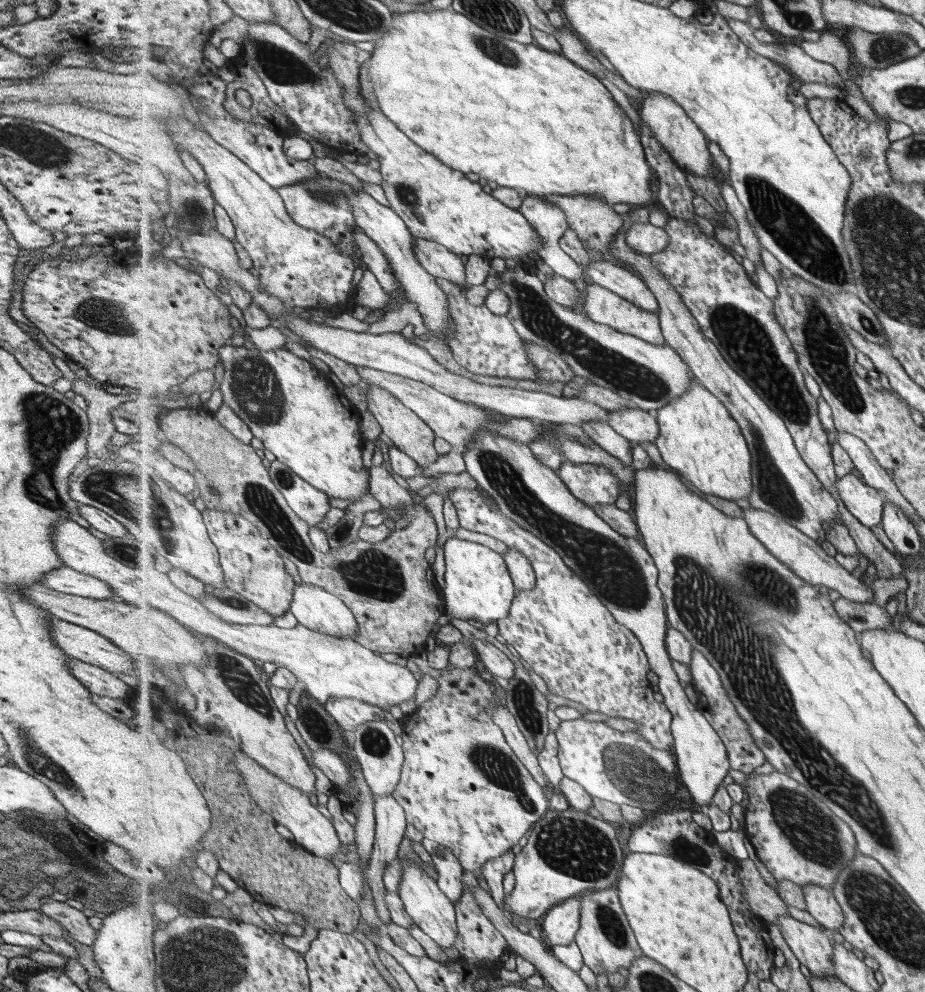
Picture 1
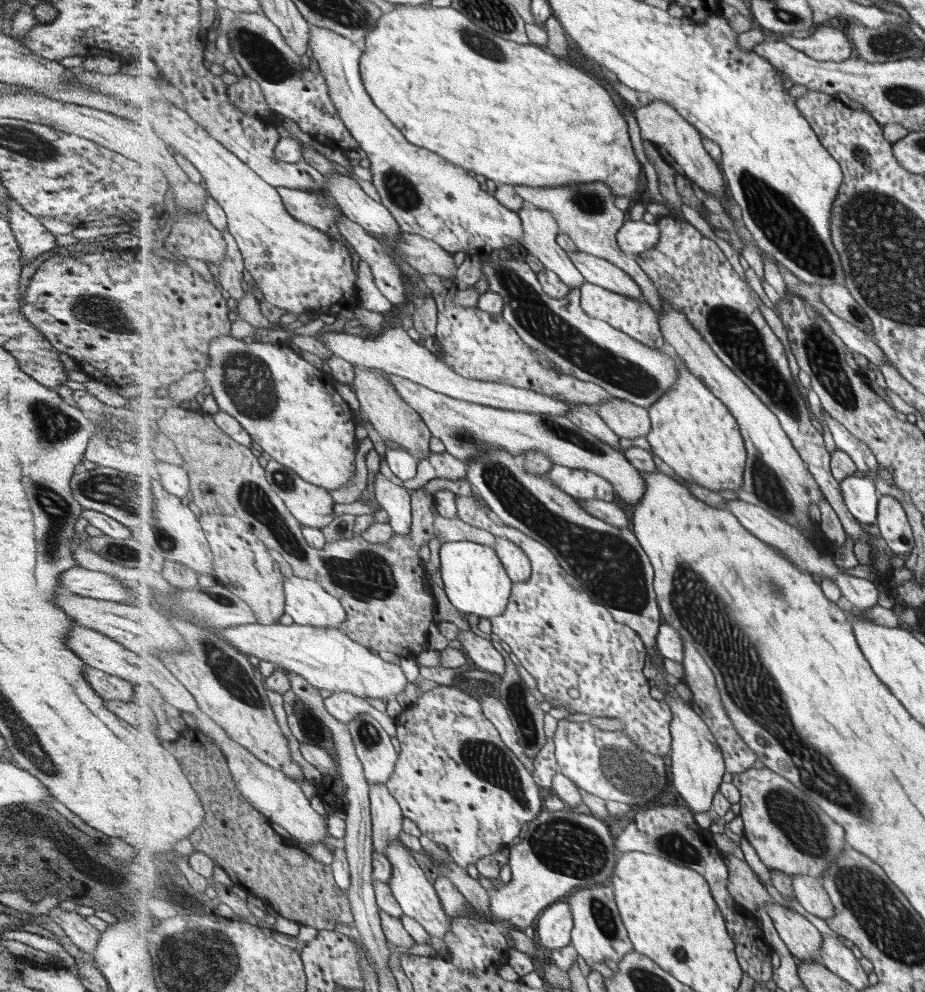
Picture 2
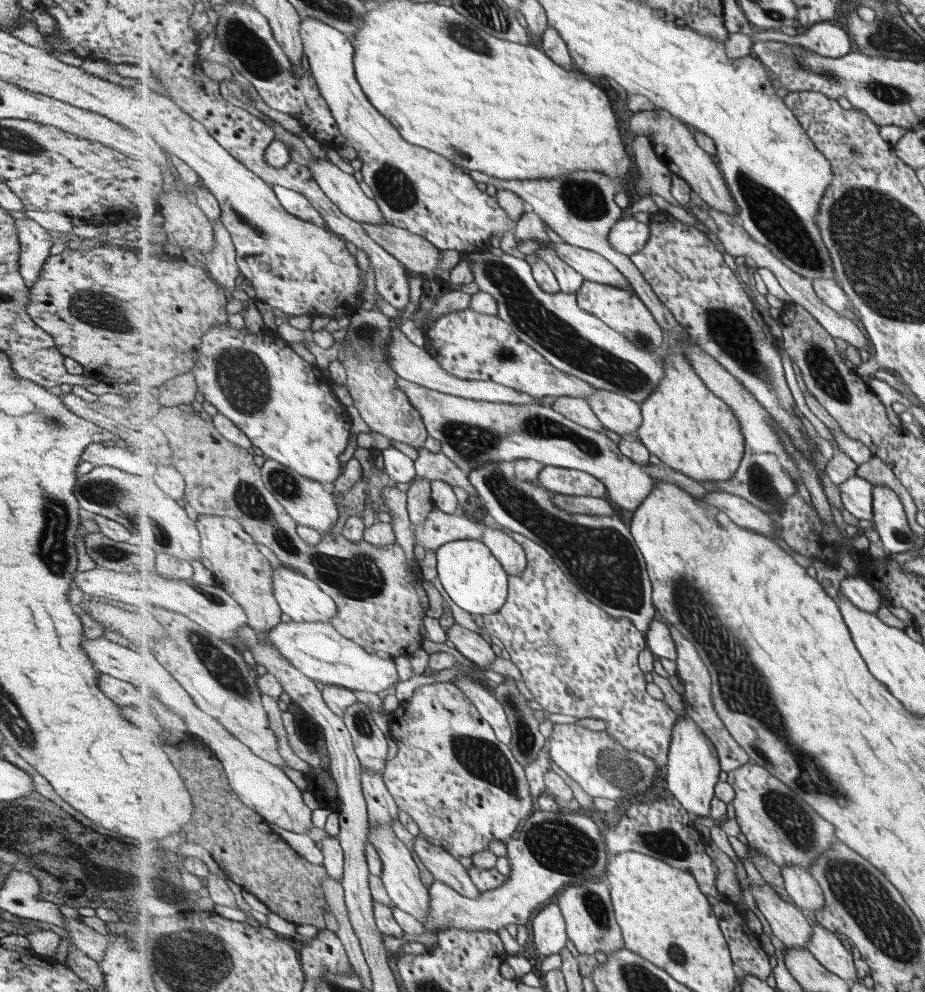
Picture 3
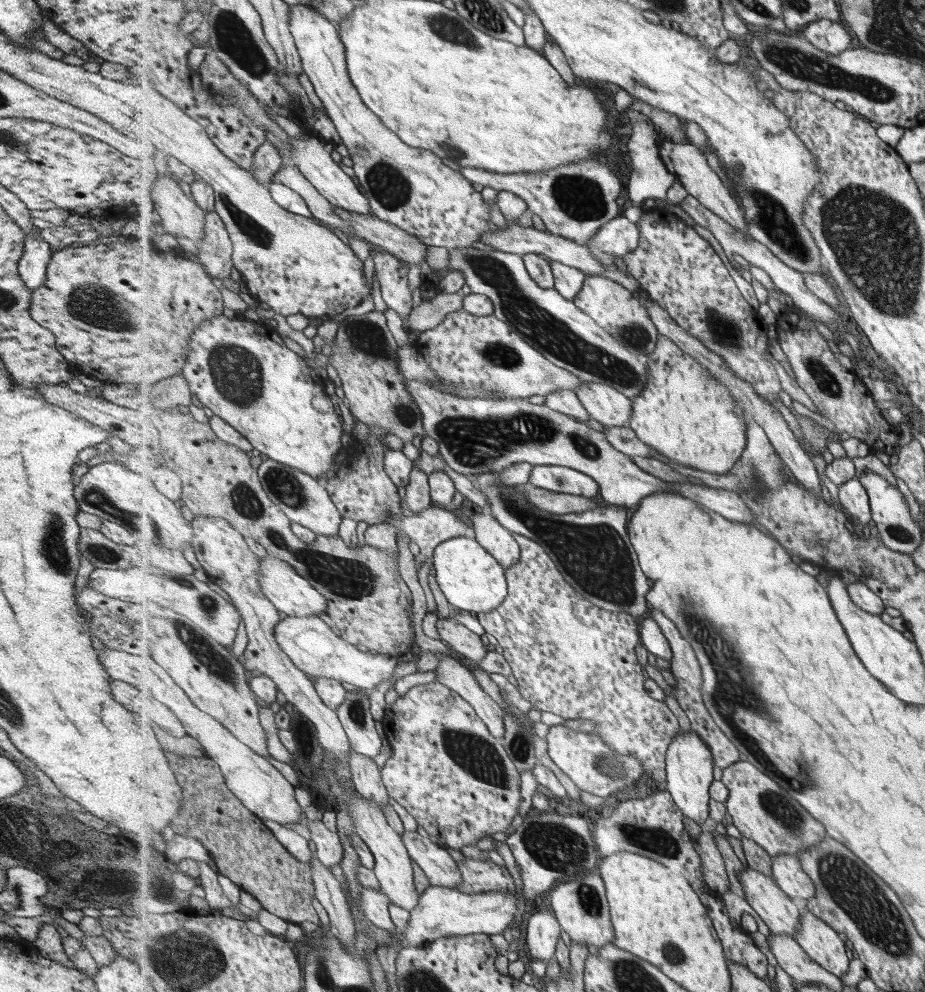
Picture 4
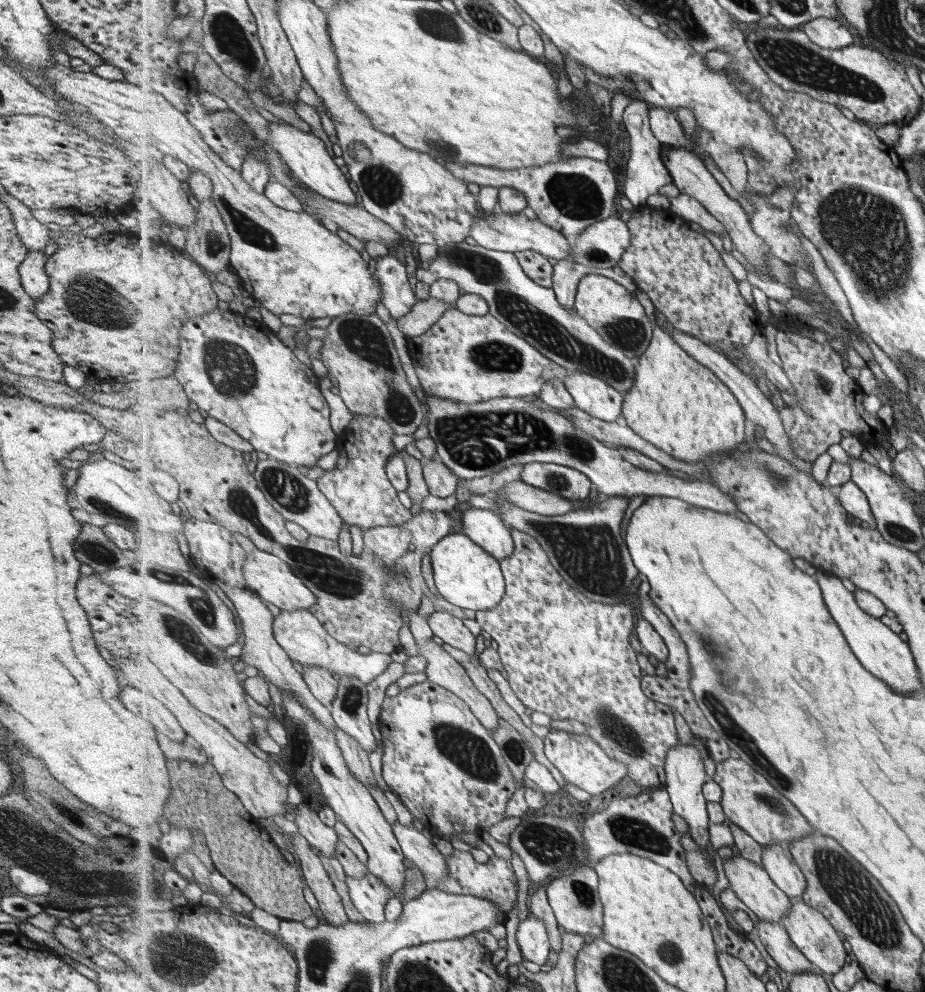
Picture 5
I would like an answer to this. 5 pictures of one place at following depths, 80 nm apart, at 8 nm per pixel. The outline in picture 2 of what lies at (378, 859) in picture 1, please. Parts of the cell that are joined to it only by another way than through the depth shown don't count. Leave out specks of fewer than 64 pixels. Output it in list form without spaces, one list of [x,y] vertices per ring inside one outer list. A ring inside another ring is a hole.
[[[385,783],[370,784],[374,850],[384,853],[392,841],[400,841],[404,812]]]

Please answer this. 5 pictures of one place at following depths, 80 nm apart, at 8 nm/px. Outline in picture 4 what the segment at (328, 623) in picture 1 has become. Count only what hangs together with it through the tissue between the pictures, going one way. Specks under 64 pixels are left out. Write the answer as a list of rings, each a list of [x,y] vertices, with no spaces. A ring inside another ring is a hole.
[[[269,554],[260,559],[262,560],[260,581],[262,582],[264,593],[269,600],[273,601],[273,604],[275,604],[280,612],[284,612],[289,617],[318,616],[327,610],[330,600],[326,596],[323,596],[323,593],[319,592],[319,589],[315,588],[311,584],[311,581],[307,580],[307,577],[298,573],[291,564]]]

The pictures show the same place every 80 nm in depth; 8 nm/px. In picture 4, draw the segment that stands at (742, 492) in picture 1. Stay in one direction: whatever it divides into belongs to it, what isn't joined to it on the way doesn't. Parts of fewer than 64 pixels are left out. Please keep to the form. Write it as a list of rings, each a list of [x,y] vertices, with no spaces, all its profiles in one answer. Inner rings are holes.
[[[659,334],[657,347],[647,356],[647,364],[648,383],[645,390],[632,399],[634,403],[630,427],[645,444],[656,448],[674,462],[722,476],[729,473],[746,450],[747,419],[743,404],[736,400],[727,385],[667,336]]]

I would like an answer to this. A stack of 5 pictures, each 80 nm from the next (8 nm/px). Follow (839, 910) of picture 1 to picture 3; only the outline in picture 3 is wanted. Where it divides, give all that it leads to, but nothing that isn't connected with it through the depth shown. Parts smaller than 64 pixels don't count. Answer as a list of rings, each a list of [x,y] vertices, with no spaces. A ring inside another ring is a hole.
[[[792,864],[782,868],[785,890],[797,906],[804,911],[823,910],[826,898],[823,886],[808,869]]]

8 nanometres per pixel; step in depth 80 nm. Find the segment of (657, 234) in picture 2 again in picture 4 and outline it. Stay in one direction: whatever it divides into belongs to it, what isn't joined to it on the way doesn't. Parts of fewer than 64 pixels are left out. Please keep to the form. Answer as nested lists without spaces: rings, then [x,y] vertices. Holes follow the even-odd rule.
[[[621,215],[605,224],[589,241],[587,248],[599,258],[603,266],[616,267],[617,259],[635,251],[642,237],[638,224]]]

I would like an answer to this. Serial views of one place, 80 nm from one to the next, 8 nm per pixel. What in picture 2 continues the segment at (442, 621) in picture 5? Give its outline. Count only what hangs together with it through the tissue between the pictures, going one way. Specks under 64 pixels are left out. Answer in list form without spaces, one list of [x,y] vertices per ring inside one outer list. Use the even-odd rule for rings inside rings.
[[[459,630],[456,642],[468,654],[470,662],[483,671],[502,676],[507,670],[503,654],[487,638],[477,636],[475,632]]]

